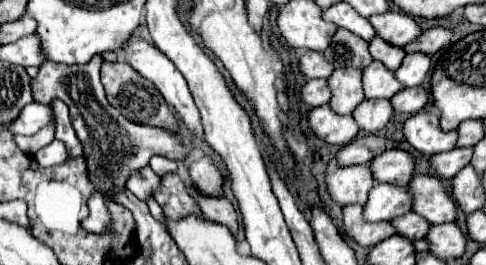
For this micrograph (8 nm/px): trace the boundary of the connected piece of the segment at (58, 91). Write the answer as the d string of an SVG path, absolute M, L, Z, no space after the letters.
M93 55L93 59L85 65L65 65L65 63L45 61L39 67L37 77L31 79L31 89L33 89L33 99L37 103L47 105L51 111L53 111L51 107L53 99L61 99L69 107L71 123L75 125L77 137L81 139L85 149L89 175L105 195L113 197L113 189L123 187L131 171L149 165L149 159L153 155L163 155L173 161L181 161L181 159L185 161L191 149L195 149L195 145L193 141L183 141L175 133L159 131L157 127L147 127L127 121L105 99L105 91L99 81L101 63L103 63L101 55Z

